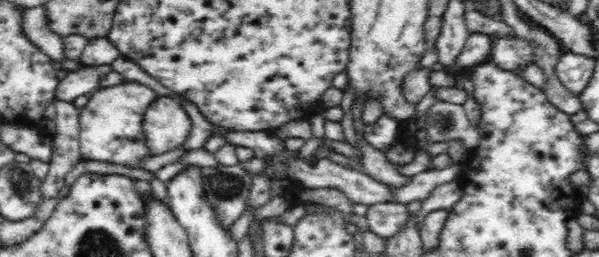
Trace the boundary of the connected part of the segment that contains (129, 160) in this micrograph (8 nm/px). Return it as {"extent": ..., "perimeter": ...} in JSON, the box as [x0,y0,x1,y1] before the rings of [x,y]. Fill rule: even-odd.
{"extent":[79,81,158,168],"perimeter":[[[124,81],[114,87],[98,89],[92,95],[87,105],[80,109],[79,143],[83,159],[140,168],[139,161],[151,156],[145,144],[143,115],[158,98],[157,93],[143,84]]]}

